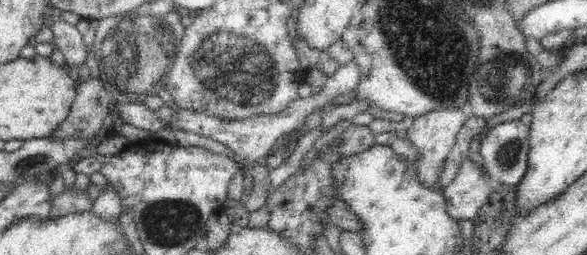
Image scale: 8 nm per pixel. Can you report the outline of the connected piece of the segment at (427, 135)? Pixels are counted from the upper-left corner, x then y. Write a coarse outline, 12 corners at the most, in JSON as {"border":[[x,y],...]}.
{"border":[[464,108],[417,116],[407,136],[423,158],[406,159],[427,189],[442,174]]}

